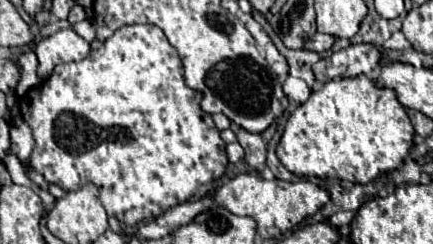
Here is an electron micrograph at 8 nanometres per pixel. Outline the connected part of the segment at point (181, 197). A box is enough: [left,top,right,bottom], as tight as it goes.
[17,25,229,227]

